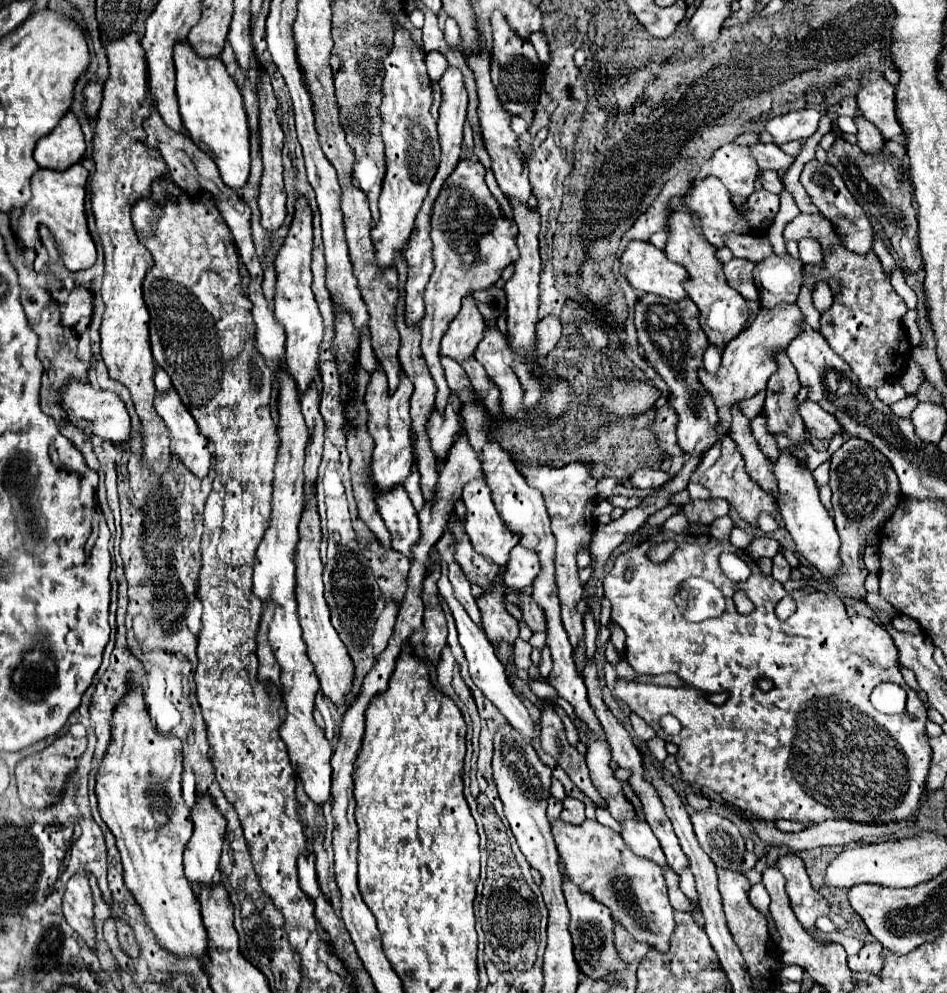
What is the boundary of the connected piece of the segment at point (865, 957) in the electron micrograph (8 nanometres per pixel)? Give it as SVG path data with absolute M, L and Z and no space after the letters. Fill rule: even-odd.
M871 943L871 945L863 945L863 949L857 955L851 955L849 961L849 969L851 971L869 971L869 973L879 973L881 971L881 945L879 943Z

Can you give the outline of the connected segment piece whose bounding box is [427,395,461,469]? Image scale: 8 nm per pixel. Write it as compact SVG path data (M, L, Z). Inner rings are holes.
M451 395L449 399L451 403L445 407L445 413L439 415L437 411L433 411L429 415L427 421L427 435L429 435L429 443L431 443L431 451L435 453L437 461L439 461L439 469L443 467L443 461L447 459L449 447L453 437L461 431L461 423L459 423L459 413L461 413L461 401Z

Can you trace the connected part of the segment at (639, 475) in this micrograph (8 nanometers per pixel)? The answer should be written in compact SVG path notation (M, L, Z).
M641 467L641 469L637 469L633 475L631 475L631 485L633 487L637 487L637 489L647 489L647 487L661 487L663 483L667 483L671 477L665 473L665 471L661 471L661 469L657 469L657 467Z

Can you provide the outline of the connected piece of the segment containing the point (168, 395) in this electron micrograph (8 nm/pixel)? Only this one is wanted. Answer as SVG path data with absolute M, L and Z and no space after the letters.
M175 389L155 397L155 411L163 419L173 439L173 453L197 477L205 477L211 465L209 441L199 433L195 419L181 403Z

